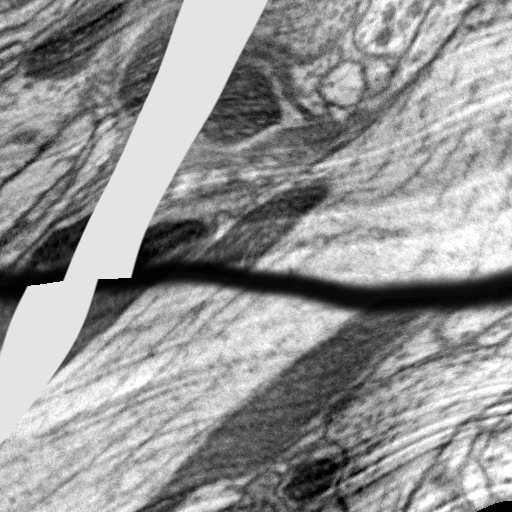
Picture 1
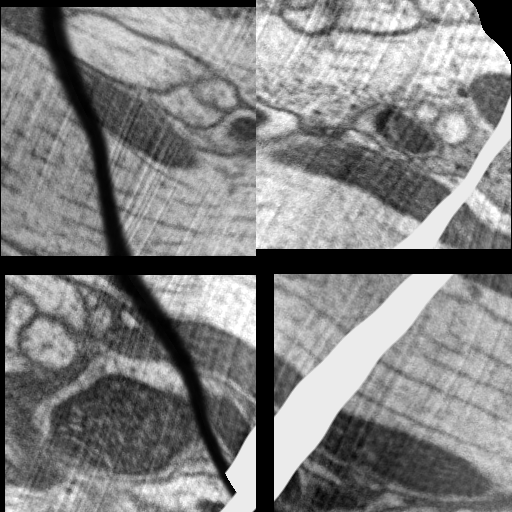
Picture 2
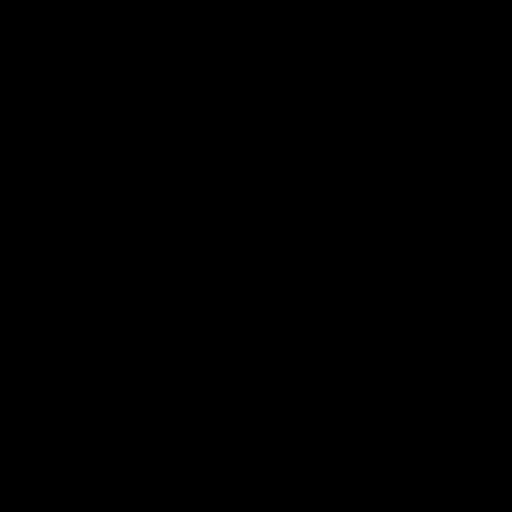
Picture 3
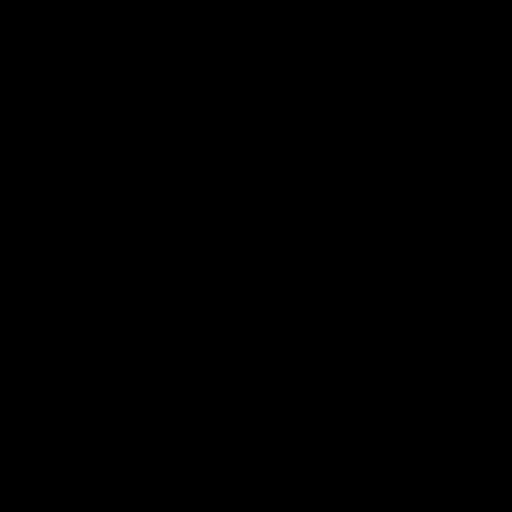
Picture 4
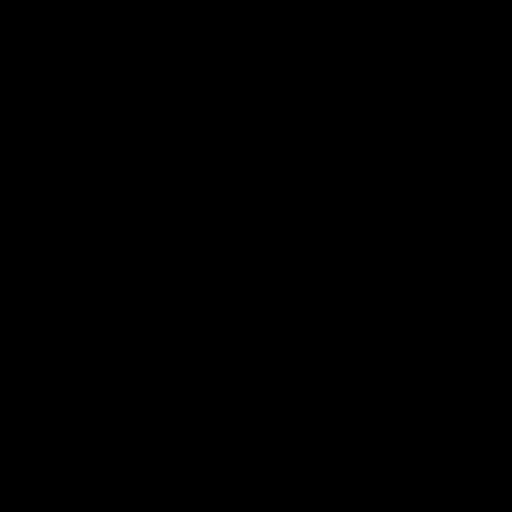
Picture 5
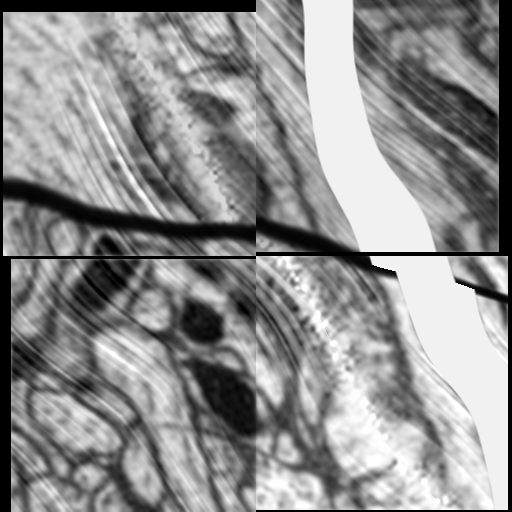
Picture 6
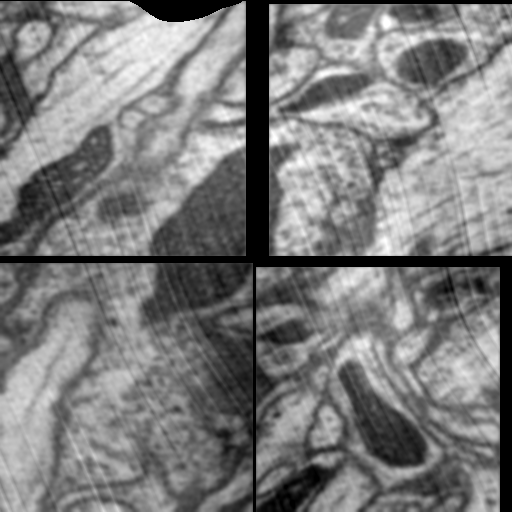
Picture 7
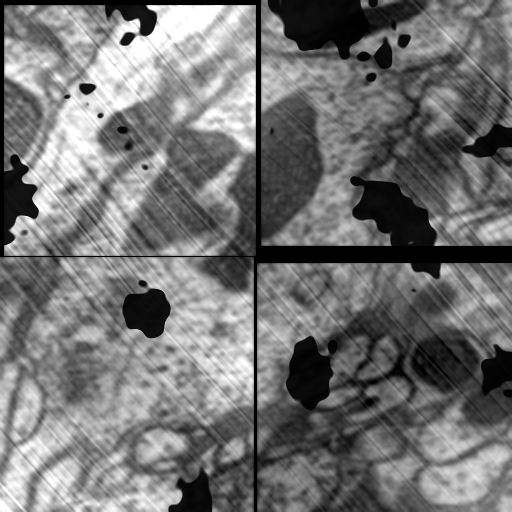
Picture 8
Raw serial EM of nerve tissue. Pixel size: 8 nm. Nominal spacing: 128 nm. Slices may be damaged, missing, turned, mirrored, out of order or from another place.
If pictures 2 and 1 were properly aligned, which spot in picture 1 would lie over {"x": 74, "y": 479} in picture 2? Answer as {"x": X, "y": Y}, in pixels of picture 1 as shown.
{"x": 138, "y": 6}

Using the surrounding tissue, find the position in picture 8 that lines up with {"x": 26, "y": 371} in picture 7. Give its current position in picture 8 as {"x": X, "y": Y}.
{"x": 87, "y": 309}

